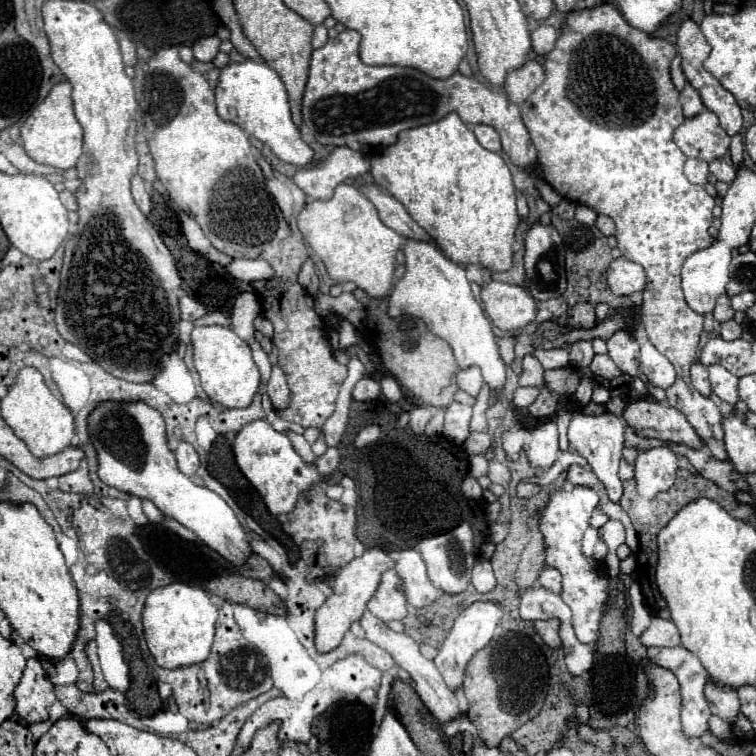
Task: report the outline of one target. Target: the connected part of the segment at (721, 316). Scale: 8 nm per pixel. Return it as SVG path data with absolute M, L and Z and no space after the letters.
M724 294L724 296L720 296L718 302L716 302L714 318L716 318L718 322L726 322L726 320L732 320L732 316L734 316L734 310L730 308L730 298Z

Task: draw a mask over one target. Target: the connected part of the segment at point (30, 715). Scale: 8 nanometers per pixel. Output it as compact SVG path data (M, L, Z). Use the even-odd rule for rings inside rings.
M28 658L26 670L22 674L20 684L14 690L16 696L16 712L28 722L44 722L48 720L48 710L54 704L54 684L48 680L46 670L42 668L38 658Z

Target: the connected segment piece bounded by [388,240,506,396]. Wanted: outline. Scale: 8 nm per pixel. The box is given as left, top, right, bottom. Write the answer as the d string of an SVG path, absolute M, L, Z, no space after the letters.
M408 240L404 246L404 254L406 254L406 272L400 278L400 282L394 286L394 292L390 294L390 302L388 302L388 314L390 316L414 316L414 318L422 318L426 322L426 326L430 328L432 334L438 334L440 338L444 338L456 356L456 362L460 366L460 370L466 370L470 366L478 366L482 370L482 378L484 384L490 386L492 394L500 394L504 390L506 384L506 362L500 358L500 350L498 350L498 338L492 332L492 324L482 308L482 304L472 296L470 290L470 282L466 278L466 272L460 264L452 262L450 258L446 258L434 244L430 242L416 242L416 240Z

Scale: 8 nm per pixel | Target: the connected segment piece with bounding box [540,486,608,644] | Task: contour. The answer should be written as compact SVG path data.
M574 486L550 494L548 506L540 514L540 530L546 540L546 566L562 574L562 600L572 608L572 626L580 642L596 642L598 626L604 616L604 602L608 598L608 578L602 570L594 570L582 556L582 532L590 524L590 514L598 506L598 494L592 488Z

